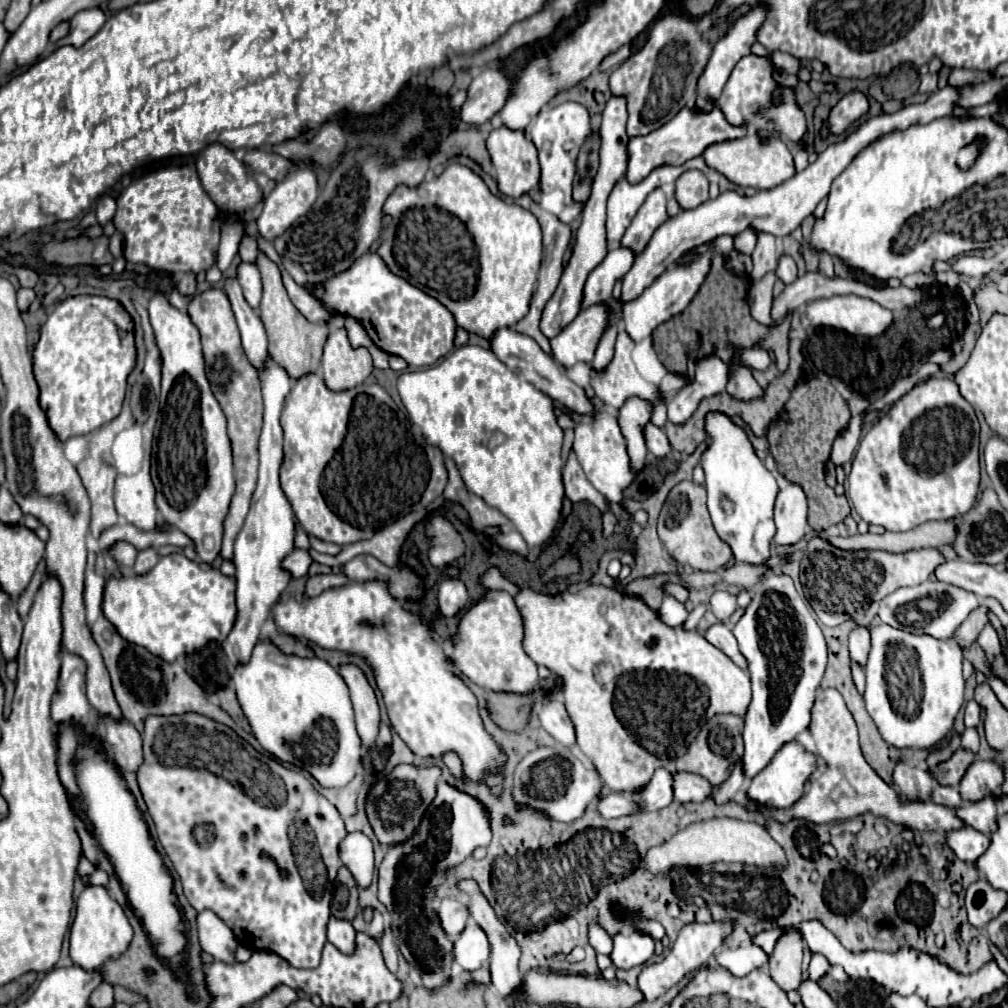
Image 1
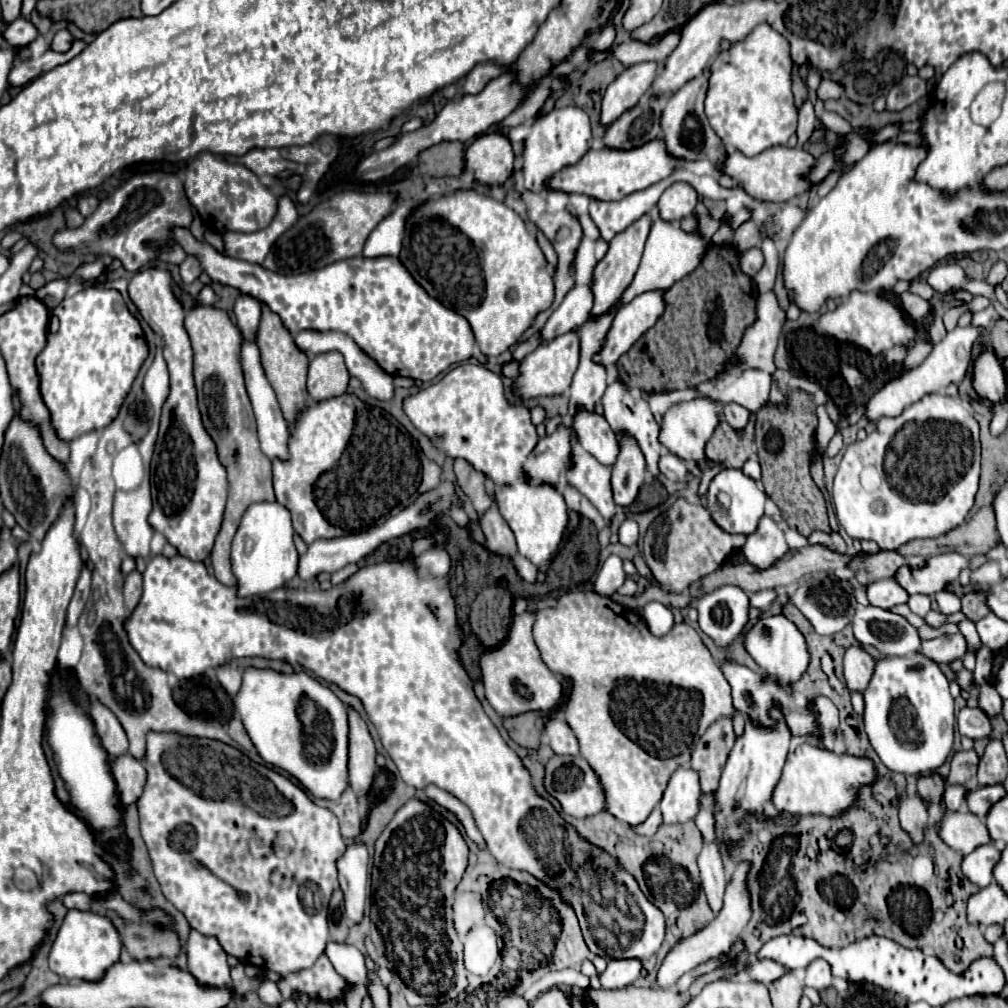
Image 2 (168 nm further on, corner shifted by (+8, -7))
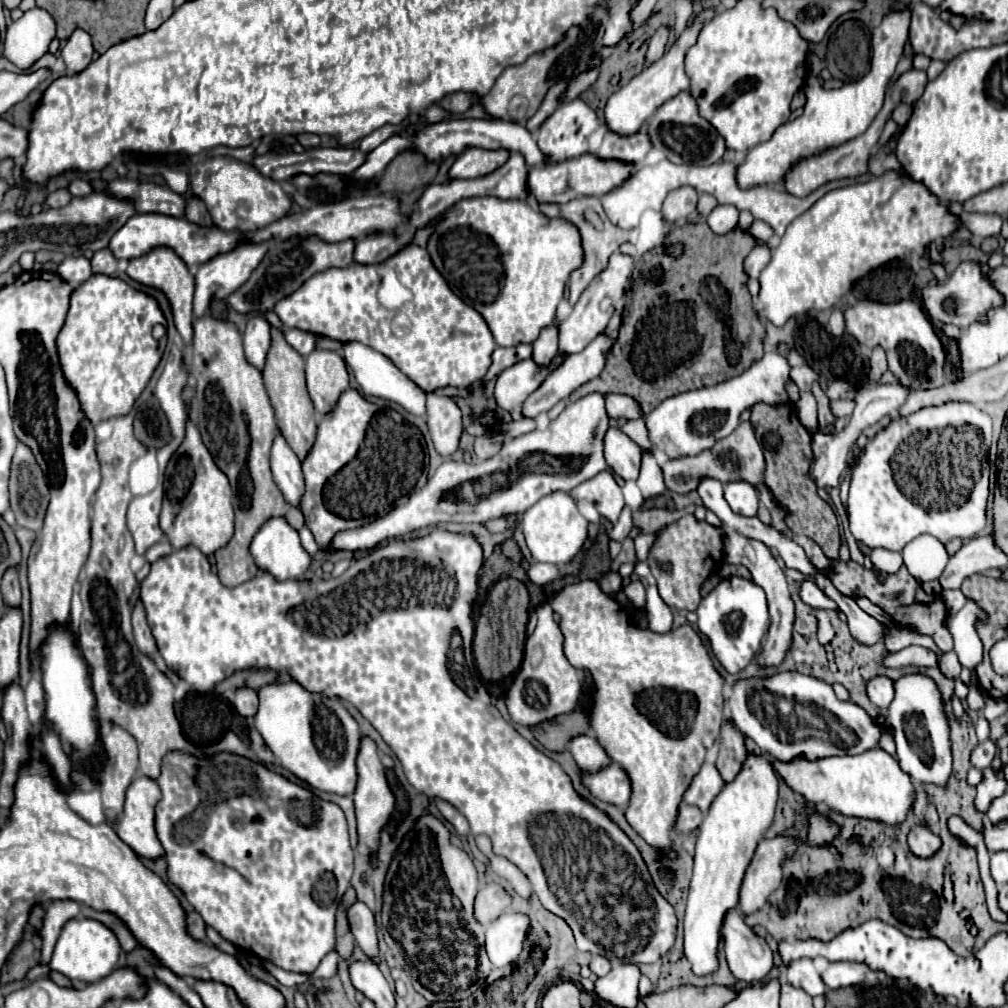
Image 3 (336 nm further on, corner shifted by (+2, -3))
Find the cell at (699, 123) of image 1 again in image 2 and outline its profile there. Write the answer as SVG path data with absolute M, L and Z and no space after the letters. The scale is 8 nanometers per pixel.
M663 139L645 143L643 147L637 147L631 151L611 151L607 147L591 147L587 155L583 155L583 159L575 163L575 167L563 167L563 171L559 171L559 175L555 175L555 179L551 179L547 187L559 189L565 193L581 193L599 201L619 201L629 193L641 191L665 179L681 163L683 161L673 159L667 153Z

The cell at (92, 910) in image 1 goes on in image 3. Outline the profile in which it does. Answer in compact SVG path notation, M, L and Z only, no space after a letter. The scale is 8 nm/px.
M73 917L61 929L61 935L55 943L55 951L53 951L49 967L53 971L63 973L71 981L97 983L105 979L117 967L119 953L121 953L121 945L109 927L89 917Z

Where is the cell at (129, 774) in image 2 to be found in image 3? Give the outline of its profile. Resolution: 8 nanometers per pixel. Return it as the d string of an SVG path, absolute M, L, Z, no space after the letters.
M137 775L127 789L125 809L113 825L115 833L139 855L149 859L157 859L163 855L163 847L155 835L153 819L155 805L161 799L161 791L157 781L147 775Z

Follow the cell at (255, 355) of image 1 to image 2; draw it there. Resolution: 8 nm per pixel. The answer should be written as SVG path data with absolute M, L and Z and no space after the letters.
M243 343L241 347L241 363L243 363L243 373L245 373L245 385L247 385L247 393L249 399L253 403L253 411L255 411L255 419L257 419L257 429L259 429L259 441L261 441L261 451L271 459L287 459L287 441L289 441L289 429L287 423L283 419L281 407L277 403L275 391L271 389L267 377L263 375L263 367L261 367L261 359L259 359L259 349L255 343Z

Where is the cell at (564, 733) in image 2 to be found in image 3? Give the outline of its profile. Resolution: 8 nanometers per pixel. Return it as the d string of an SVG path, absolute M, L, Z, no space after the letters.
M591 733L573 737L569 741L569 751L573 759L577 761L577 765L585 771L599 771L601 767L611 763L611 759L605 755L605 751L601 749L601 745L595 741Z

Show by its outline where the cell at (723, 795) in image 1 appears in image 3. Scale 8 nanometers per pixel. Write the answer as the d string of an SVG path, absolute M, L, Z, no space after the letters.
M733 907L723 919L725 957L735 979L743 983L759 983L773 967L773 953L763 937L757 937L745 925L739 911Z

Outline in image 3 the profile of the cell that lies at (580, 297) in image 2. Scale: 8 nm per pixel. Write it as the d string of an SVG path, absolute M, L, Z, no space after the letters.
M553 323L549 327L543 327L537 341L533 343L533 359L539 365L549 365L557 351L559 351L559 325Z

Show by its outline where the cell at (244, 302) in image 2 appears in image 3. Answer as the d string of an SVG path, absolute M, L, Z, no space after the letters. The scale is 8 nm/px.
M253 317L247 323L247 329L243 333L243 347L245 347L245 357L251 365L255 365L257 369L263 369L265 363L265 355L269 351L269 329L271 325L267 323L267 319L261 317Z

